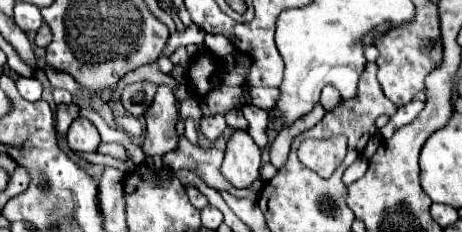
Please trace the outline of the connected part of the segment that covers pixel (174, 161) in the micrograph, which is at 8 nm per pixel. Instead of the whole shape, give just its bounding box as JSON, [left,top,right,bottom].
[165,139,263,201]

